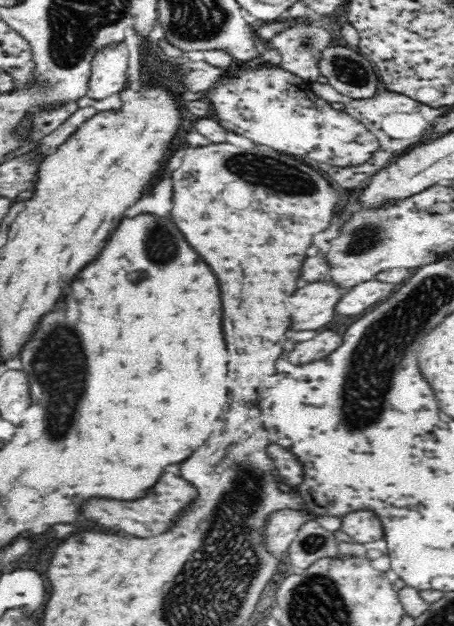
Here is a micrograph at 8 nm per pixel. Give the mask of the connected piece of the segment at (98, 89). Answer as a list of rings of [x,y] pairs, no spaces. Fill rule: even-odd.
[[[125,40],[101,46],[91,60],[87,97],[103,99],[123,91],[128,80],[129,56]]]

